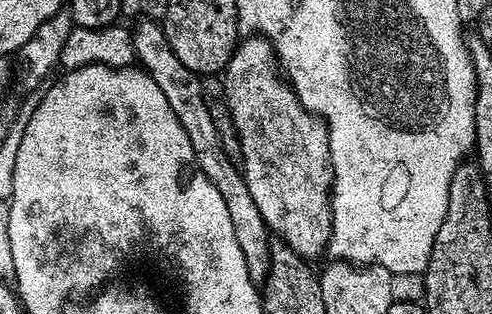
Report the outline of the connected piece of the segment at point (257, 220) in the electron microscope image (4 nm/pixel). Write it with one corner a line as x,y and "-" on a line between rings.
140,20
132,28
134,54
143,72
147,72
160,86
164,98
168,98
168,106
172,106
172,114
180,118
180,126
184,126
184,134
188,134
188,142
192,142
192,150
196,154
196,162
200,170
220,190
220,198
224,198
224,206
228,206
228,215
232,218
232,230
236,230
236,242
240,242
240,250
244,250
244,262
248,262
250,277
255,282
265,281
270,265
270,241
272,233
266,227
260,210
256,210
256,202
252,202
252,194
248,194
246,177
239,165
224,150
220,142
220,134
216,130
212,118
208,114
208,106
204,106
202,80
197,72
188,70
180,58
176,58
176,50
168,42
166,32
156,20

